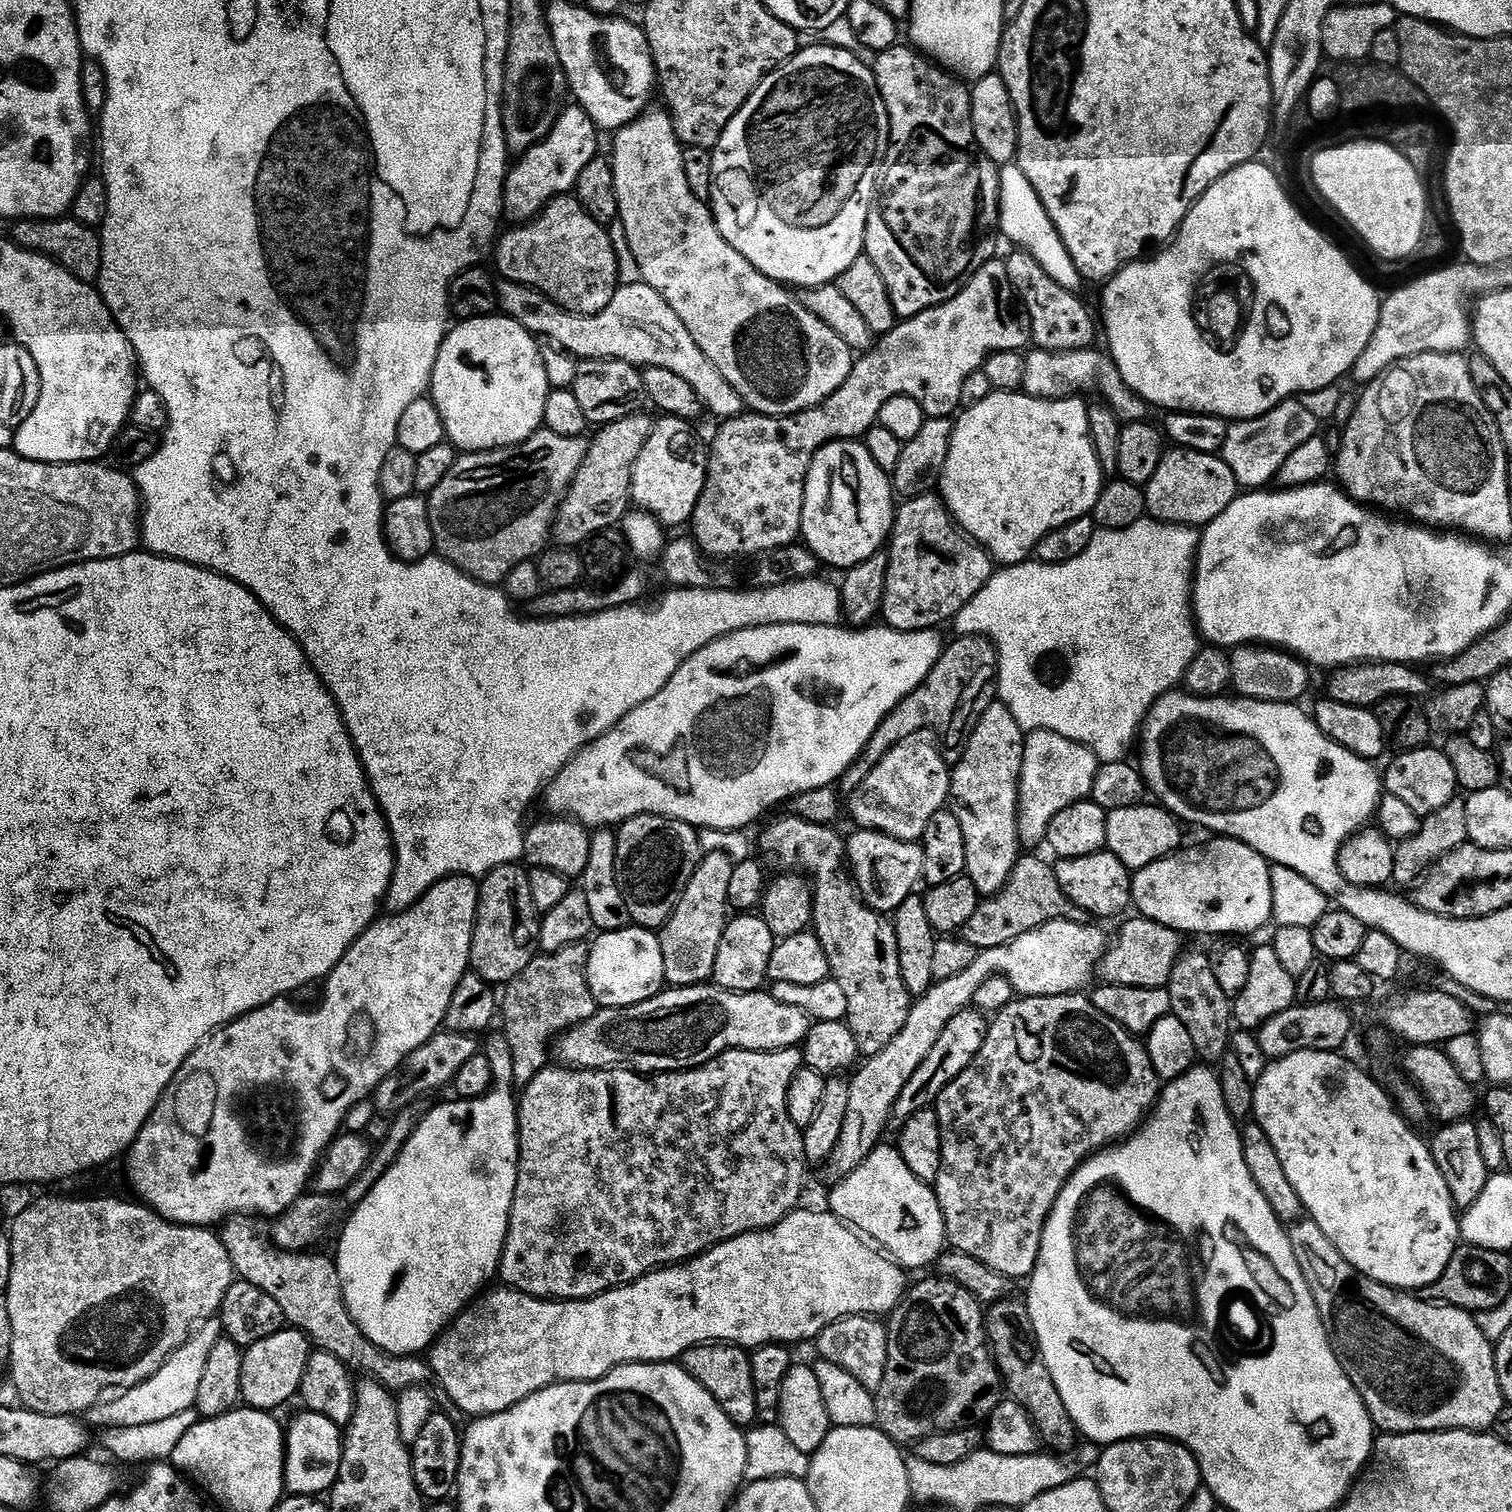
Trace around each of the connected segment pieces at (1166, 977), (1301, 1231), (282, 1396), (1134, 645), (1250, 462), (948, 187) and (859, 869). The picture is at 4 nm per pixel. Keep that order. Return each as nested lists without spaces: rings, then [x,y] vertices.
[[[1135,919],[1123,921],[1124,929],[1117,940],[1115,937],[1111,941],[1104,961],[1100,963],[1099,975],[1101,977],[1104,975],[1102,978],[1104,984],[1121,984],[1131,988],[1163,988],[1171,980],[1172,971],[1182,956],[1181,933],[1153,920]]]
[[[1310,1218],[1301,1219],[1291,1225],[1288,1237],[1294,1250],[1294,1258],[1298,1258],[1302,1274],[1314,1294],[1314,1302],[1320,1311],[1320,1317],[1324,1323],[1324,1328],[1328,1331],[1328,1339],[1332,1341],[1332,1348],[1336,1351],[1336,1357],[1344,1367],[1344,1373],[1350,1378],[1350,1382],[1360,1391],[1360,1397],[1364,1400],[1364,1405],[1368,1407],[1368,1413],[1372,1415],[1373,1425],[1381,1433],[1391,1434],[1393,1432],[1447,1432],[1453,1428],[1463,1428],[1466,1432],[1484,1432],[1495,1425],[1498,1414],[1504,1409],[1506,1403],[1504,1398],[1504,1387],[1500,1384],[1500,1375],[1496,1369],[1496,1350],[1493,1341],[1482,1334],[1478,1326],[1476,1316],[1471,1312],[1466,1312],[1462,1308],[1451,1306],[1441,1306],[1439,1303],[1431,1302],[1427,1304],[1424,1300],[1419,1300],[1419,1295],[1409,1294],[1399,1288],[1391,1288],[1385,1284],[1380,1284],[1377,1280],[1372,1280],[1364,1276],[1350,1262],[1346,1262],[1343,1254],[1336,1249],[1334,1242],[1326,1238],[1326,1234]]]
[[[281,1330],[270,1338],[262,1338],[262,1342],[254,1342],[254,1346],[244,1352],[242,1362],[240,1395],[243,1403],[249,1408],[259,1408],[261,1412],[282,1407],[292,1395],[295,1397],[301,1391],[303,1375],[313,1351],[312,1341],[299,1330]]]
[[[1145,518],[1122,530],[1100,528],[1094,538],[1090,538],[1090,546],[1086,546],[1086,550],[1082,550],[1078,558],[1070,558],[1070,562],[1065,564],[1041,564],[1039,560],[1032,558],[1023,564],[1010,564],[993,571],[986,586],[982,586],[982,590],[978,590],[972,601],[962,606],[960,613],[954,617],[954,625],[956,624],[960,636],[986,636],[995,644],[996,651],[1000,654],[999,699],[1009,708],[1025,733],[1053,732],[1062,738],[1085,744],[1095,752],[1101,765],[1129,759],[1132,743],[1135,740],[1137,743],[1148,713],[1160,701],[1161,696],[1173,691],[1183,681],[1190,662],[1202,647],[1192,610],[1192,587],[1200,538],[1201,533],[1187,524],[1163,524],[1160,520]]]
[[[1293,398],[1280,403],[1274,410],[1257,419],[1233,421],[1228,428],[1226,442],[1221,455],[1234,471],[1237,483],[1246,490],[1267,487],[1280,472],[1286,459],[1302,446],[1303,442],[1319,433],[1320,422]]]
[[[907,47],[888,48],[874,60],[876,85],[886,102],[892,138],[864,235],[864,251],[884,279],[893,310],[900,318],[917,316],[957,296],[981,266],[997,255],[996,236],[998,240],[993,209],[991,212],[980,205],[984,171],[990,164],[974,138],[969,85],[925,58],[915,47]]]
[[[856,830],[846,840],[846,860],[850,865],[850,875],[860,890],[864,903],[869,904],[875,912],[881,914],[895,913],[906,902],[908,896],[917,891],[916,883],[924,880],[924,850],[919,843],[899,840],[882,834],[878,830]]]

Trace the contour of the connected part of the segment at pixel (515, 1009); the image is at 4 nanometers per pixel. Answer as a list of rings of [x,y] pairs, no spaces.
[[[582,943],[566,946],[566,950],[538,954],[523,974],[515,976],[503,989],[502,1035],[508,1040],[510,1054],[514,1058],[514,1081],[517,1085],[529,1084],[541,1070],[549,1067],[548,1052],[550,1056],[553,1041],[568,1029],[586,1022],[598,1010],[588,985],[589,951],[589,945]]]

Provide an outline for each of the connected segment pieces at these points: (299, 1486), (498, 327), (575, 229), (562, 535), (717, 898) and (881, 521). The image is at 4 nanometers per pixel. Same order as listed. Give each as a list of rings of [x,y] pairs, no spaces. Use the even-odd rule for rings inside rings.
[[[309,1410],[286,1428],[286,1463],[284,1487],[294,1496],[314,1496],[331,1493],[342,1466],[345,1433],[341,1425],[328,1417]]]
[[[503,314],[478,315],[461,319],[456,325],[445,335],[438,350],[430,385],[430,398],[438,406],[438,414],[442,414],[447,443],[467,454],[512,448],[515,444],[526,442],[535,432],[541,431],[550,391],[546,366],[540,353],[541,341],[517,320]]]
[[[568,194],[558,196],[545,206],[537,219],[512,226],[505,236],[503,233],[499,237],[494,248],[499,275],[538,289],[568,312],[577,312],[579,316],[598,314],[610,306],[620,276],[616,248],[608,231],[605,225],[590,218],[579,200]]]
[[[637,414],[627,416],[613,424],[605,424],[599,429],[596,437],[591,437],[587,457],[583,466],[580,467],[572,486],[568,489],[567,495],[560,503],[560,510],[556,513],[556,523],[554,525],[554,540],[560,546],[584,546],[593,536],[607,533],[609,530],[621,523],[630,511],[630,501],[632,498],[632,468],[638,462],[642,450],[652,433],[654,423],[653,417]]]
[[[725,852],[707,853],[696,868],[682,902],[661,929],[664,978],[671,987],[692,987],[711,979],[718,946],[730,919],[729,890],[735,865]]]
[[[835,440],[833,444],[822,446],[822,450],[814,454],[814,462],[810,462],[806,478],[800,535],[803,543],[816,555],[817,561],[824,563],[825,560],[830,567],[840,568],[839,570],[847,570],[855,564],[866,562],[866,558],[881,551],[889,543],[897,511],[898,504],[894,499],[889,473],[882,471],[878,462],[870,458],[870,450],[864,443]]]

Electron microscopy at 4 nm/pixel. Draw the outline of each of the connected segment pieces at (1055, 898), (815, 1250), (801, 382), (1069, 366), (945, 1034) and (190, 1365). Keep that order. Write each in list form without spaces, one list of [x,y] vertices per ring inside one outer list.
[[[1021,855],[1012,872],[1012,879],[1007,887],[996,896],[989,896],[981,903],[980,909],[966,922],[962,929],[962,939],[970,942],[978,950],[1002,946],[1014,942],[1022,934],[1034,930],[1038,926],[1046,926],[1046,922],[1069,920],[1085,923],[1086,914],[1062,890],[1056,877],[1056,869],[1050,863],[1039,860],[1036,856]]]
[[[797,1210],[790,1213],[785,1220],[778,1222],[772,1228],[765,1228],[763,1232],[747,1232],[745,1236],[735,1236],[732,1240],[723,1240],[709,1252],[697,1256],[682,1264],[669,1266],[655,1272],[649,1272],[641,1280],[632,1284],[623,1284],[621,1288],[611,1288],[601,1296],[591,1296],[589,1300],[542,1300],[539,1296],[528,1296],[524,1292],[517,1292],[515,1288],[500,1286],[497,1292],[488,1290],[475,1302],[468,1305],[437,1339],[430,1349],[430,1368],[440,1379],[444,1392],[468,1415],[468,1418],[493,1416],[512,1408],[518,1402],[530,1398],[530,1394],[540,1392],[552,1384],[581,1384],[583,1380],[601,1380],[621,1364],[662,1364],[675,1361],[683,1357],[684,1353],[699,1344],[709,1342],[723,1342],[734,1344],[745,1350],[763,1348],[766,1344],[787,1344],[797,1346],[803,1340],[815,1341],[834,1322],[844,1320],[848,1316],[870,1316],[873,1318],[887,1317],[900,1305],[904,1293],[910,1287],[909,1273],[893,1262],[883,1251],[877,1250],[855,1228],[833,1216],[831,1211],[804,1212]]]
[[[649,110],[620,129],[611,140],[614,190],[620,207],[618,224],[624,227],[628,248],[644,275],[641,276],[643,283],[666,298],[674,314],[682,318],[686,330],[690,330],[694,342],[698,342],[726,382],[738,390],[745,405],[762,416],[792,416],[820,404],[838,391],[852,369],[852,349],[822,322],[822,318],[804,307],[797,297],[795,300],[785,285],[762,274],[722,238],[711,207],[696,197],[688,181],[688,172],[684,169],[685,149],[676,137],[671,115],[664,110]]]
[[[1095,347],[1074,350],[1073,352],[1051,352],[1036,348],[1024,356],[1023,391],[1029,396],[1040,396],[1043,400],[1063,400],[1066,396],[1076,396],[1076,388],[1097,388],[1103,399],[1116,411],[1124,422],[1140,422],[1150,411],[1149,405],[1137,392],[1126,386],[1118,366],[1107,351],[1096,352]]]
[[[969,1006],[963,1012],[958,1013],[948,1023],[946,1030],[942,1030],[938,1042],[934,1042],[934,1050],[930,1050],[926,1062],[922,1062],[922,1066],[918,1066],[914,1078],[910,1078],[910,1082],[906,1082],[892,1111],[893,1117],[897,1121],[903,1122],[909,1120],[914,1114],[931,1109],[942,1094],[942,1090],[946,1090],[946,1086],[950,1086],[950,1082],[954,1082],[954,1078],[958,1078],[958,1074],[965,1072],[972,1063],[972,1059],[982,1050],[988,1037],[989,1027],[989,1017],[983,1012],[976,1011],[975,1007]]]
[[[219,1319],[204,1321],[199,1325],[195,1335],[188,1339],[150,1379],[143,1380],[137,1388],[125,1388],[119,1394],[89,1408],[86,1413],[87,1423],[93,1429],[100,1428],[99,1430],[139,1426],[159,1422],[191,1409],[196,1402],[196,1391],[202,1382],[202,1372],[206,1370],[210,1350],[214,1350],[214,1346],[221,1338],[222,1325]]]

